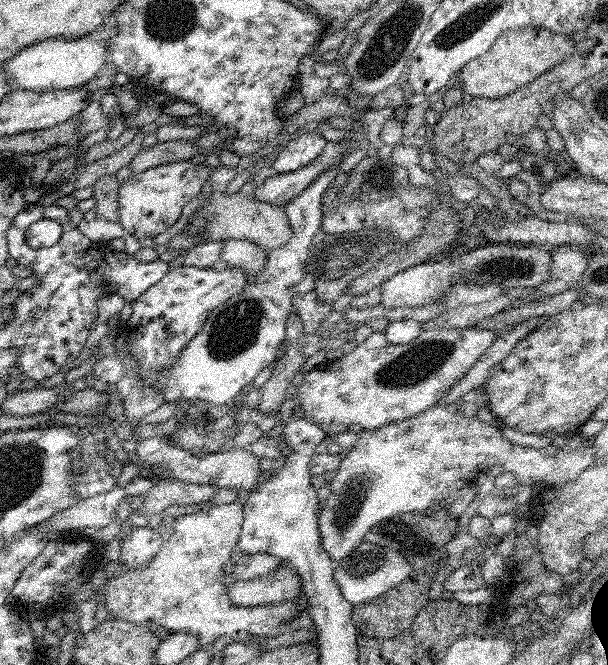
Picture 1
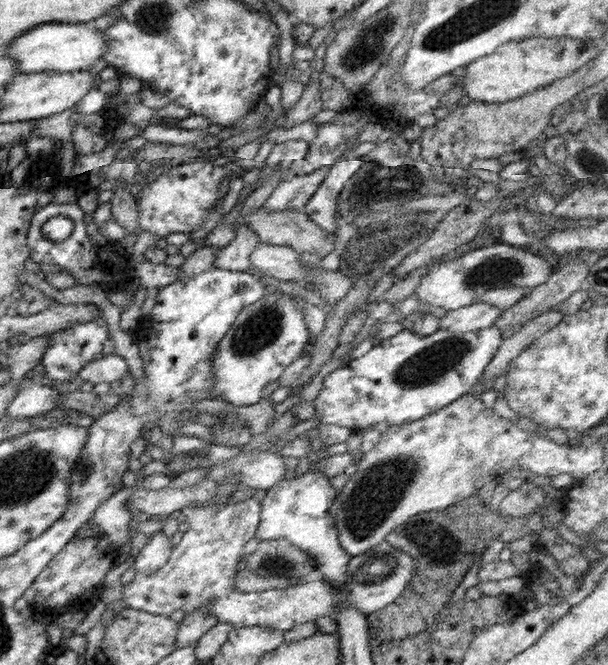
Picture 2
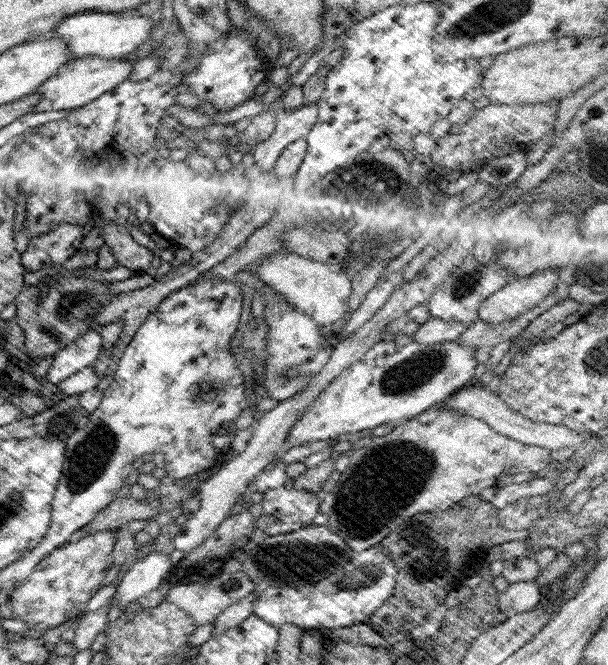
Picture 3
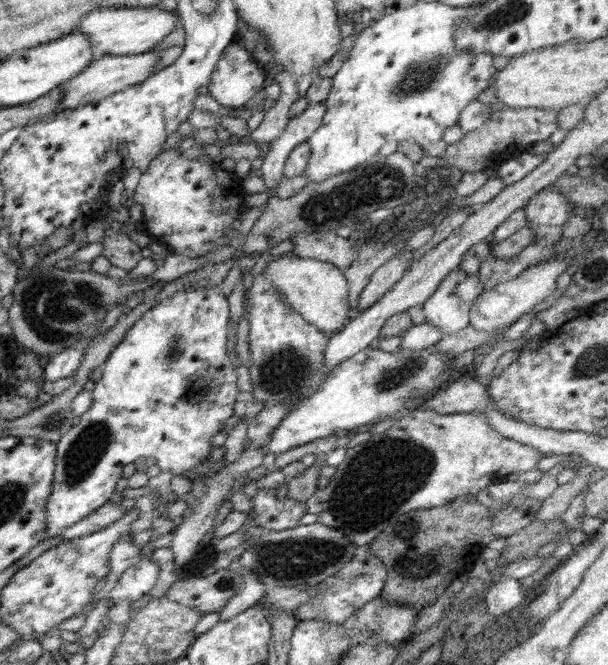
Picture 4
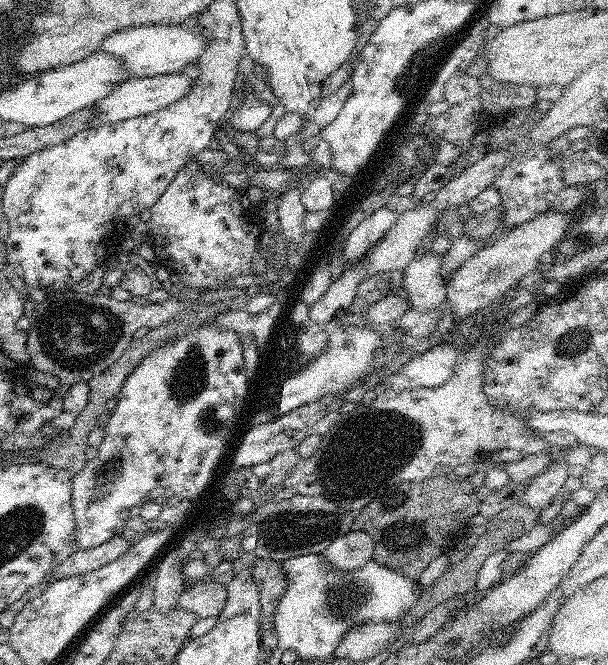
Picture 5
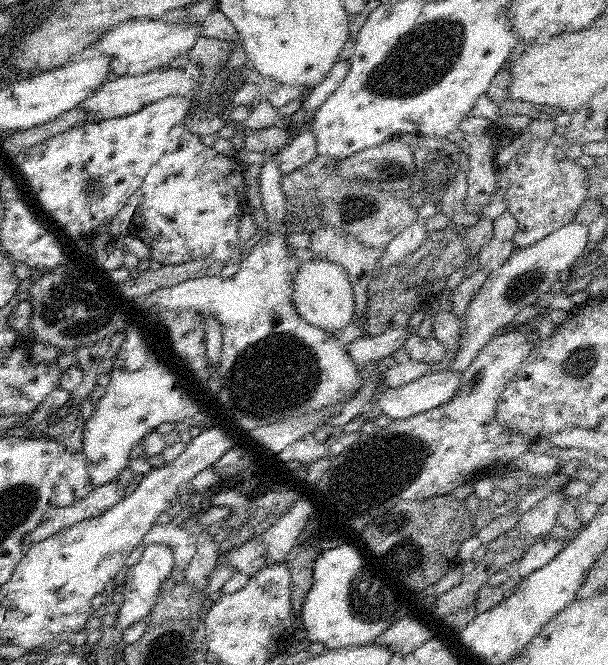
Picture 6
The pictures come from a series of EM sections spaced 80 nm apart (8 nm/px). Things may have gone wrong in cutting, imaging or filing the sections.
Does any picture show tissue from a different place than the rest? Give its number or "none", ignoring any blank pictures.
none

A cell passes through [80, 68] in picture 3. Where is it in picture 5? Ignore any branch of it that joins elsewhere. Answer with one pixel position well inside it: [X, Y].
[137, 97]

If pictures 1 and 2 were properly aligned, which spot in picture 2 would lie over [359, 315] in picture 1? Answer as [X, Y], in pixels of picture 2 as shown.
[386, 310]

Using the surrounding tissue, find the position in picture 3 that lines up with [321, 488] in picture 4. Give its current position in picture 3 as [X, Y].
[328, 489]

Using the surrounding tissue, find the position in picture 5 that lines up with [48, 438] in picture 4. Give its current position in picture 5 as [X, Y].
[64, 466]

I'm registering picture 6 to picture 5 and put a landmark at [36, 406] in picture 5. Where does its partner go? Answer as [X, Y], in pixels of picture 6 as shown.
[33, 379]

